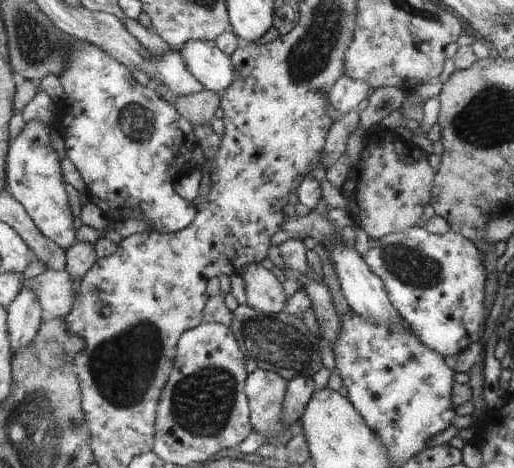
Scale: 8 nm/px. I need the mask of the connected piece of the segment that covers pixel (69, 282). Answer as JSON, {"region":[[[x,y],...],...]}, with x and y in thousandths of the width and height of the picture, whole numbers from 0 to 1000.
{"region":[[[91,573],[72,592],[49,594],[47,611],[72,622],[91,677],[128,682],[150,641],[146,598],[134,575],[113,579]]]}

